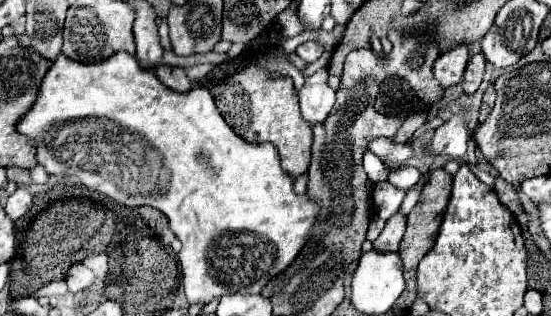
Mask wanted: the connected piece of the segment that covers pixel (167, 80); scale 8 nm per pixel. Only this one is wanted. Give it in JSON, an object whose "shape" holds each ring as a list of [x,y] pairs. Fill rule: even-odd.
{"shape":[[[158,66],[156,76],[164,86],[168,86],[174,92],[188,92],[190,90],[190,80],[188,80],[186,72],[178,66]]]}

